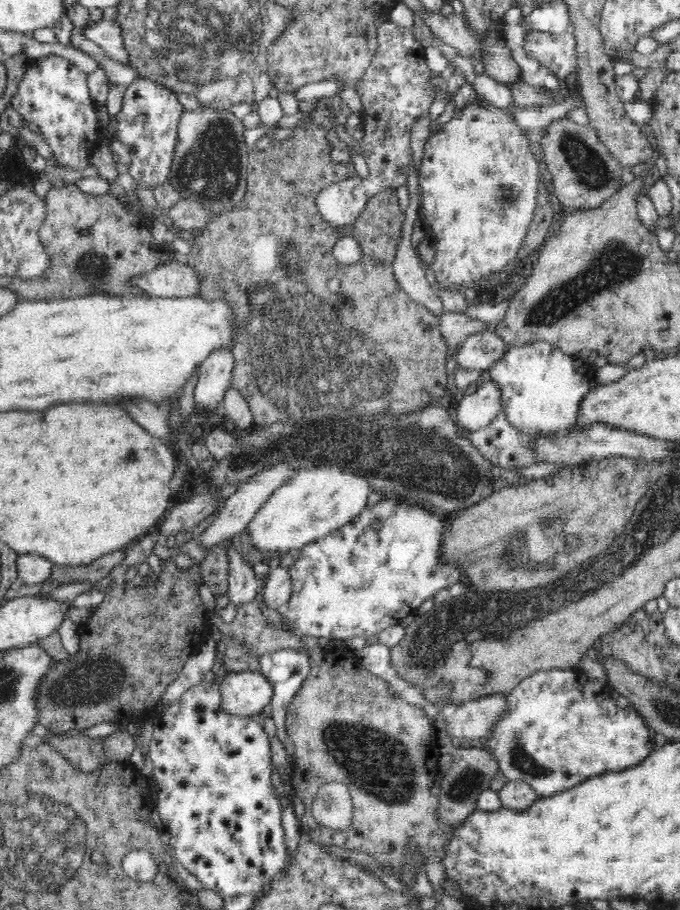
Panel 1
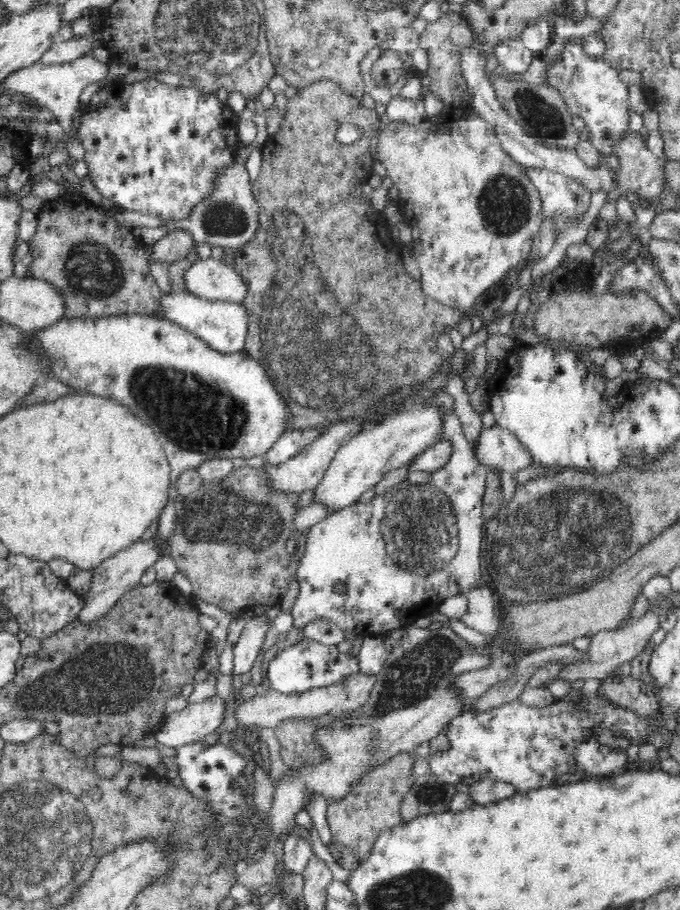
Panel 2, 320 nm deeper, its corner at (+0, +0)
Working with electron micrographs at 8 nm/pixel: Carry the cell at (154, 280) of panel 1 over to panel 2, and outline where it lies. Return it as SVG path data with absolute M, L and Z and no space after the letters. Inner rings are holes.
M212 257L191 262L184 271L183 283L188 293L211 301L242 303L247 291L232 265Z

